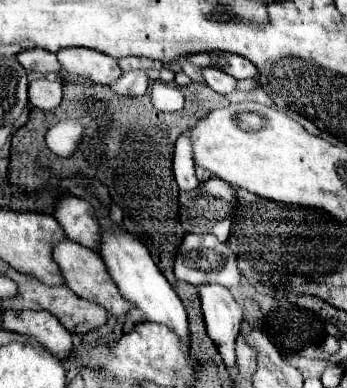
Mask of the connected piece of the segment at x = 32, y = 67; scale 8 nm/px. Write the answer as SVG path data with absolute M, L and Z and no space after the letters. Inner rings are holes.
M26 49L26 51L18 53L18 61L30 73L38 73L38 75L44 75L48 71L60 73L60 63L58 63L56 55L44 51L44 49Z

